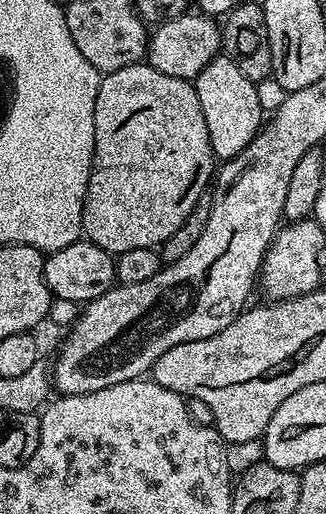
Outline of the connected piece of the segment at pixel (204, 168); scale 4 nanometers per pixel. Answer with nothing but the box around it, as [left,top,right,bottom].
[83,61,216,256]

